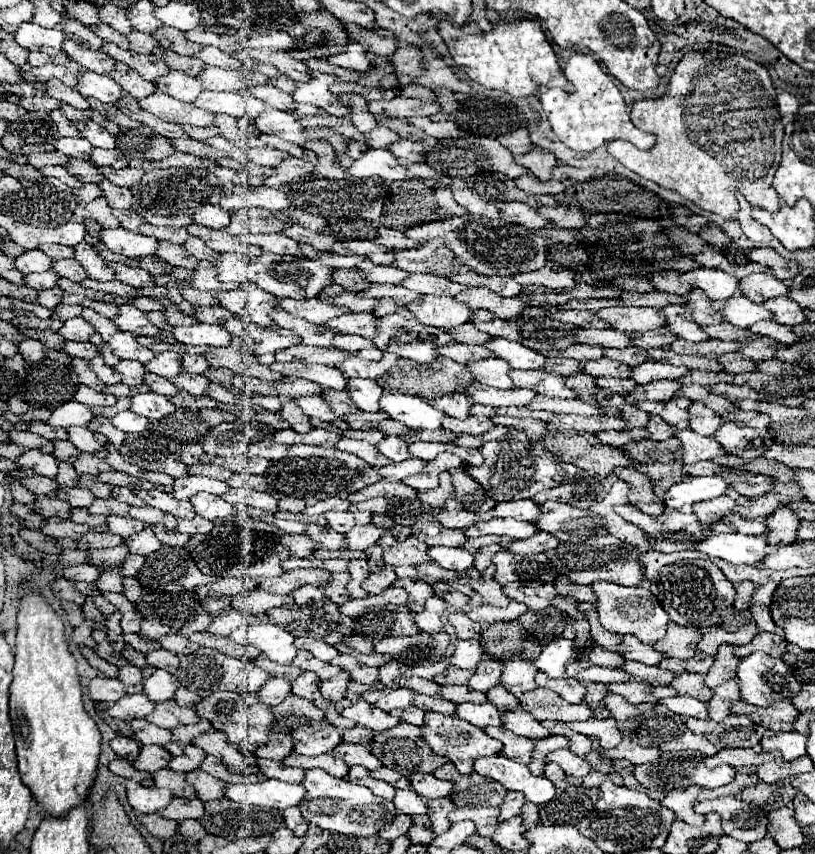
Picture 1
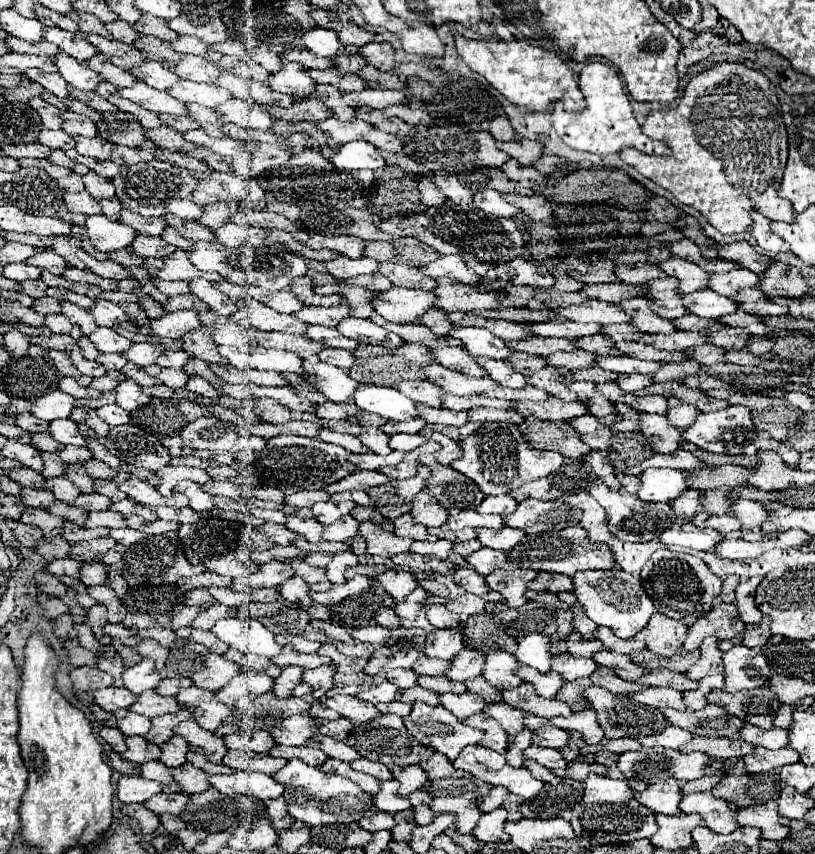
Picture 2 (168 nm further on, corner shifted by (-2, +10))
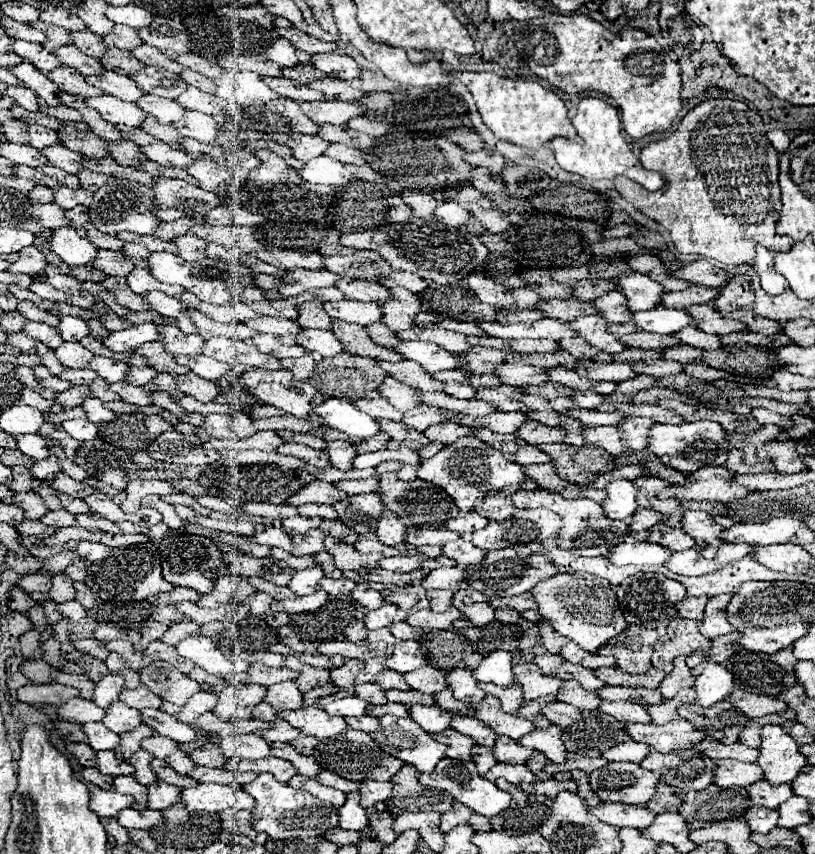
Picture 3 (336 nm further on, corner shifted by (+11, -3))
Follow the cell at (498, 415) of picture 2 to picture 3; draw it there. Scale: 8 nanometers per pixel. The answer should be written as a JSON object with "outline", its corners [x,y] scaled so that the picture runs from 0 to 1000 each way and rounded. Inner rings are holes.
{"outline":[[[537,495],[530,498],[520,505],[520,509],[533,516],[533,519],[542,519],[542,521],[552,521],[557,519],[562,512],[567,509],[579,509],[579,500],[569,500],[562,495]]]}

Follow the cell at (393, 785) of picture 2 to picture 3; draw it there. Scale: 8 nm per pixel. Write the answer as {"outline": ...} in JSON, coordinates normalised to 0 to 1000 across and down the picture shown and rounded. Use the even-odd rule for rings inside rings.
{"outline":[[[434,926],[434,929],[425,931],[425,940],[415,947],[415,968],[417,971],[434,971],[434,973],[452,968],[449,950],[442,943],[442,929]]]}

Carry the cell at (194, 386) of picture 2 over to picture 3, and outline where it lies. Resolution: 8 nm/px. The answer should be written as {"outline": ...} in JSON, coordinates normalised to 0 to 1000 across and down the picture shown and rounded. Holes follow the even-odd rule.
{"outline":[[[191,458],[191,460],[187,460],[187,463],[184,463],[184,467],[187,467],[187,474],[191,474],[191,477],[199,477],[199,479],[209,481],[209,484],[211,484],[211,486],[216,486],[221,493],[228,488],[228,481],[226,481],[221,474],[216,474],[216,472],[213,472],[213,467],[211,467],[206,460],[201,460],[201,458]]]}

